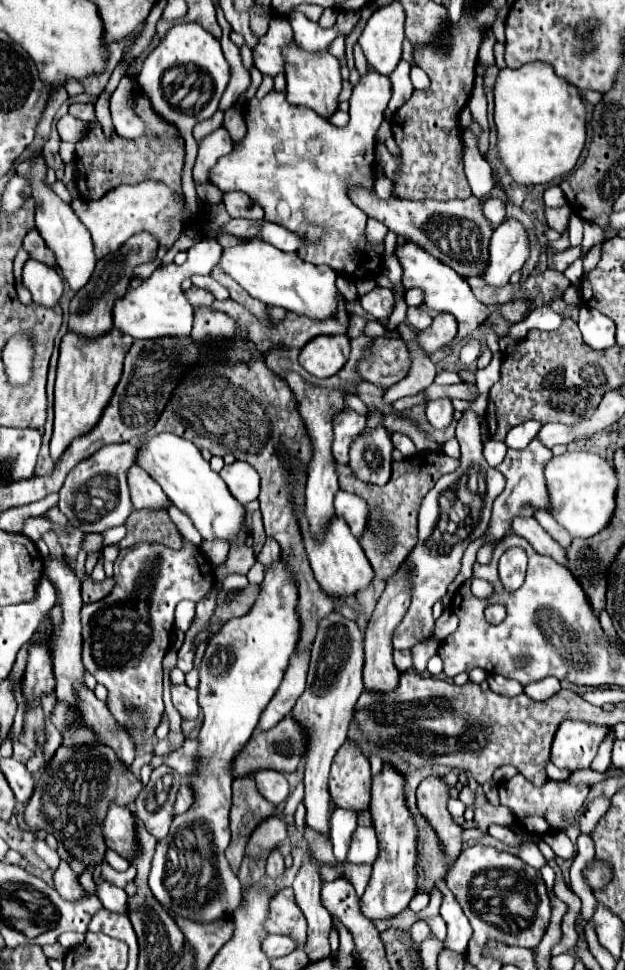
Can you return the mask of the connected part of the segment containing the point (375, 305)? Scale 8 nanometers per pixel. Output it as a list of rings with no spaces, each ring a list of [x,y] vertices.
[[[374,287],[370,293],[360,297],[360,303],[374,319],[388,319],[394,309],[394,293],[386,287]]]

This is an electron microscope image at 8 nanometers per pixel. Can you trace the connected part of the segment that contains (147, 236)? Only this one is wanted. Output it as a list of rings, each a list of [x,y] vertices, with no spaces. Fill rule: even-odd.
[[[138,233],[132,235],[116,253],[100,259],[96,263],[96,271],[92,273],[90,281],[74,295],[70,303],[70,331],[84,335],[84,337],[98,337],[112,329],[112,309],[118,299],[122,299],[130,287],[134,277],[134,269],[138,265],[150,263],[156,259],[158,239],[152,233]]]

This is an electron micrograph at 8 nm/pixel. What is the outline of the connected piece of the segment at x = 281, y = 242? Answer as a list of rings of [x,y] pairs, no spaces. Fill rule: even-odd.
[[[262,221],[262,225],[260,225],[260,237],[264,241],[268,241],[268,243],[274,243],[278,249],[284,249],[284,251],[296,251],[296,249],[300,249],[302,245],[308,243],[298,233],[292,233],[286,227],[270,223],[270,221]]]

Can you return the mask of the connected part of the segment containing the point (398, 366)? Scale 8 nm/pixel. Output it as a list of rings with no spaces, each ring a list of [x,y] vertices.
[[[378,337],[366,359],[360,363],[362,377],[366,381],[382,385],[384,389],[404,379],[408,369],[410,369],[410,355],[406,343],[394,337],[390,339]]]

